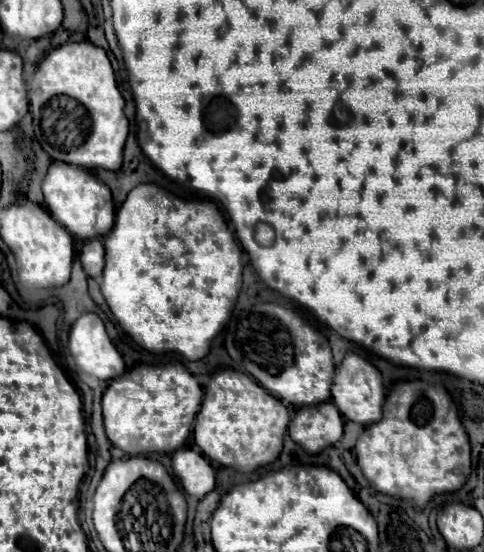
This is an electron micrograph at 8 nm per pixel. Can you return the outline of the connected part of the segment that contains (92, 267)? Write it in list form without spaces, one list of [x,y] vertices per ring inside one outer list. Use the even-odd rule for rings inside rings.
[[[90,239],[84,243],[82,251],[80,251],[80,261],[84,271],[92,277],[92,279],[100,279],[102,277],[102,269],[104,269],[104,247],[100,239]]]

